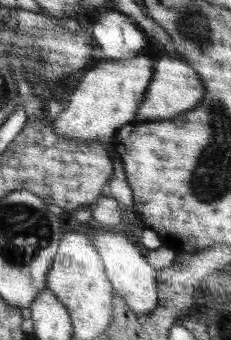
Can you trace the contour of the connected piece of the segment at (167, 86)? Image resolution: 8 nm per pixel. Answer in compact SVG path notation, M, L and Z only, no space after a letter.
M157 51L153 65L153 75L138 105L134 121L170 120L180 113L193 109L204 96L204 85L199 74L183 59L177 56Z

